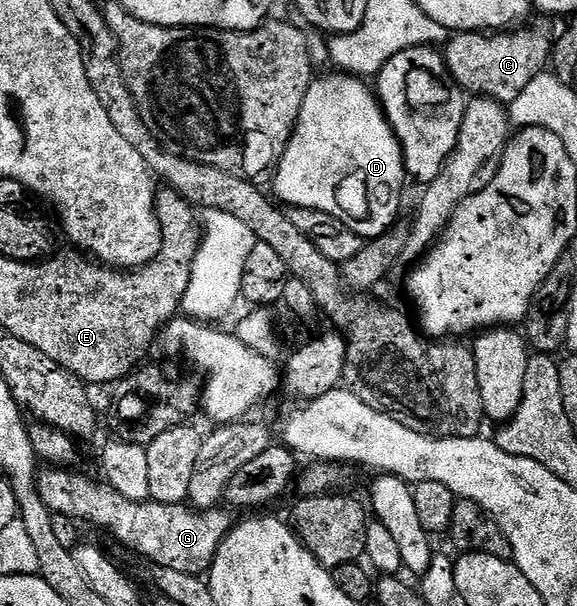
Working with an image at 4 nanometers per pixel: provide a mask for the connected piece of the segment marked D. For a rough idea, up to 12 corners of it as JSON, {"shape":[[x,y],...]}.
{"shape":[[355,75],[317,76],[277,202],[362,239],[398,221],[396,133]]}

